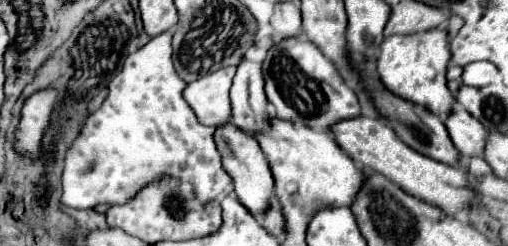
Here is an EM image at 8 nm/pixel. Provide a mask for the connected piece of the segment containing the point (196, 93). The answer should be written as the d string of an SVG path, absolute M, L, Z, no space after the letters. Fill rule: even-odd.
M225 67L187 85L183 97L193 107L201 123L215 127L231 121L229 87L233 75L235 67Z

